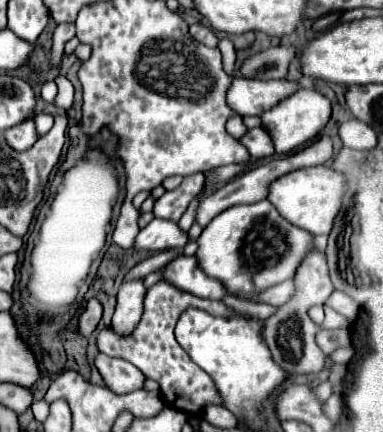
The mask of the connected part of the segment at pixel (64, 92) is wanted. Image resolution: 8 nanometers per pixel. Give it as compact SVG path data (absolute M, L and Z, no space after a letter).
M58 76L56 84L58 84L58 96L54 100L54 106L62 108L62 110L70 110L72 98L74 98L74 88L72 88L70 80L66 76Z

